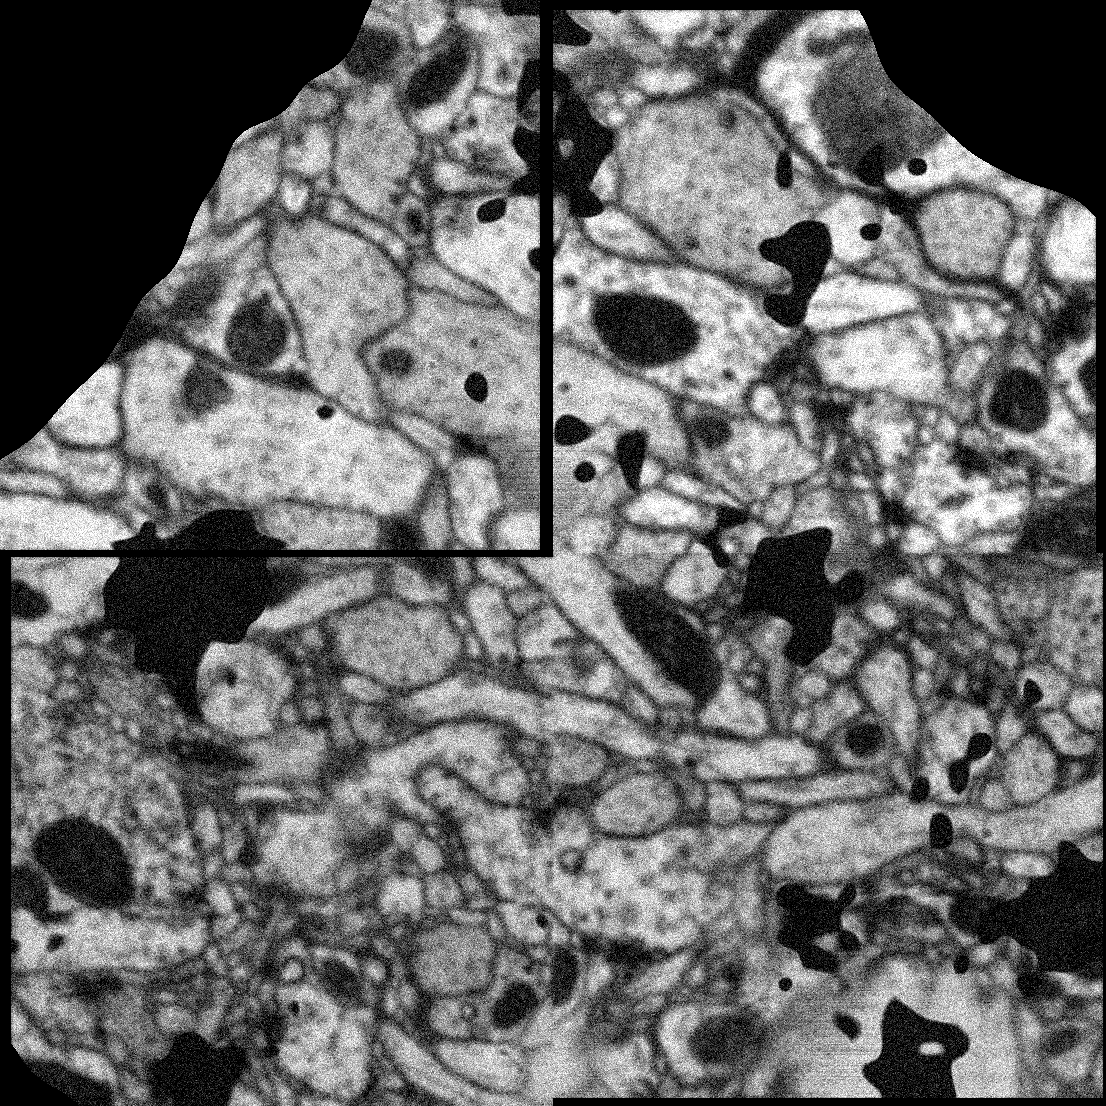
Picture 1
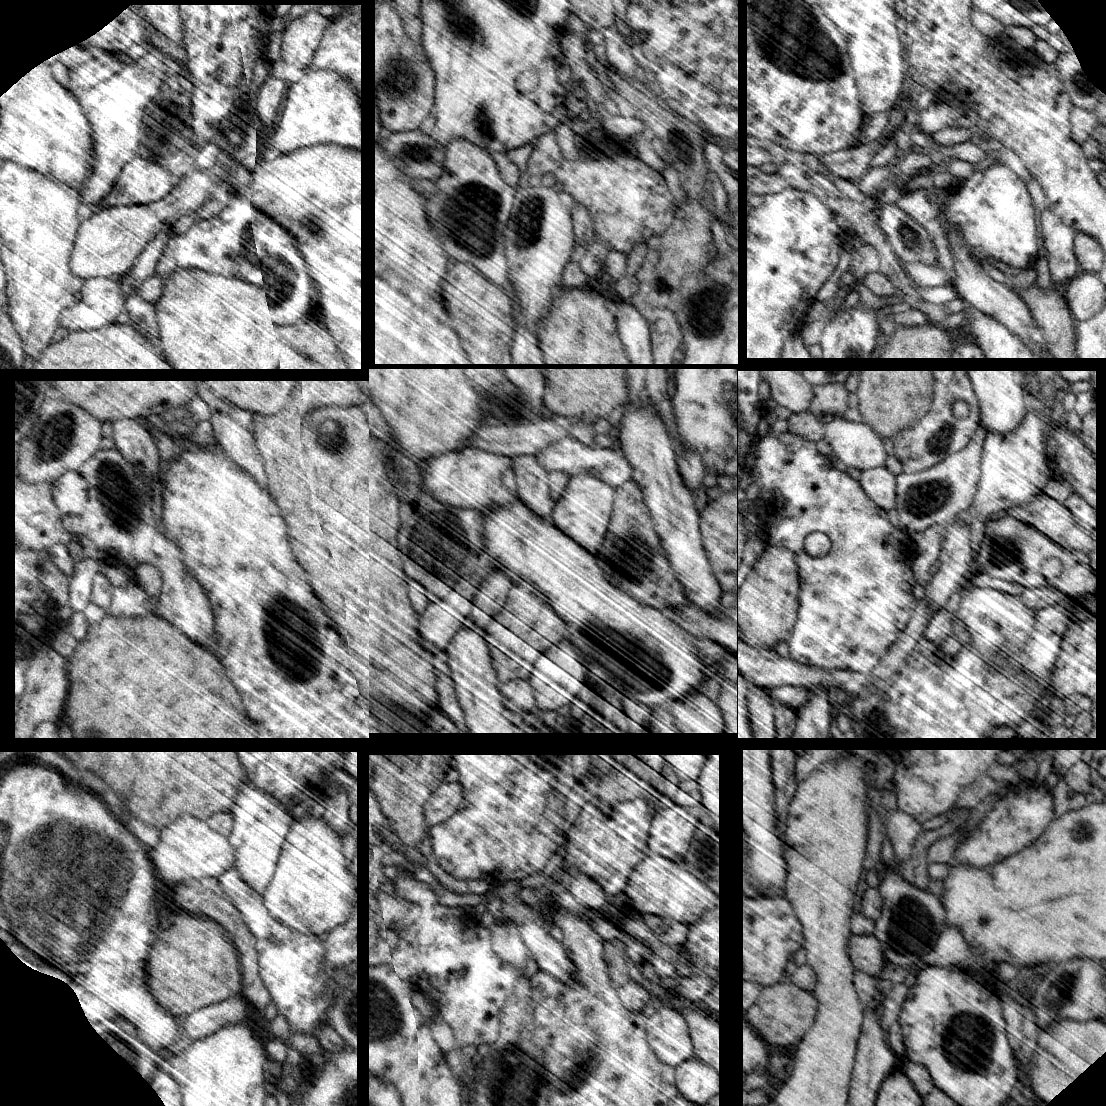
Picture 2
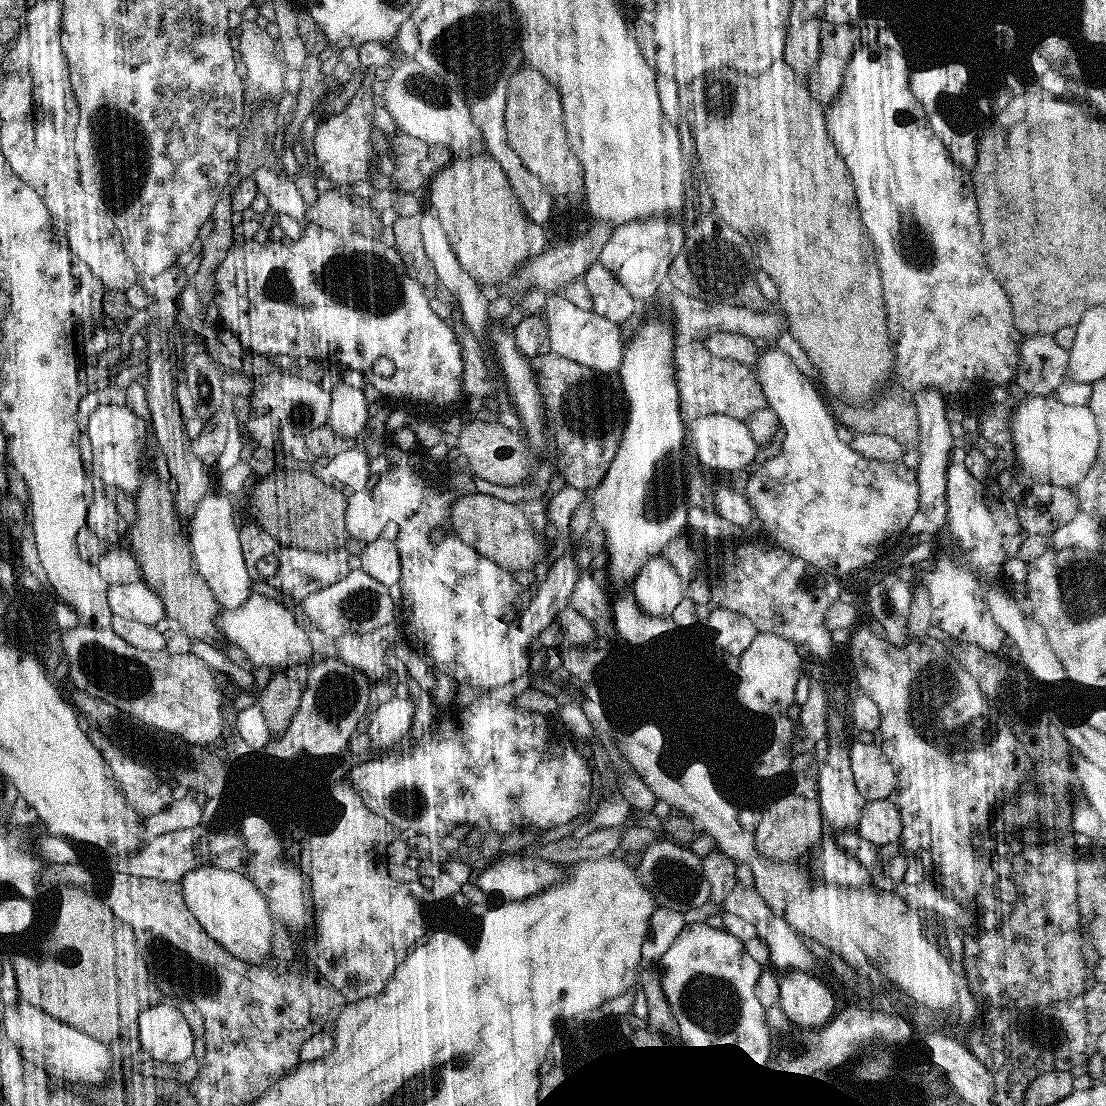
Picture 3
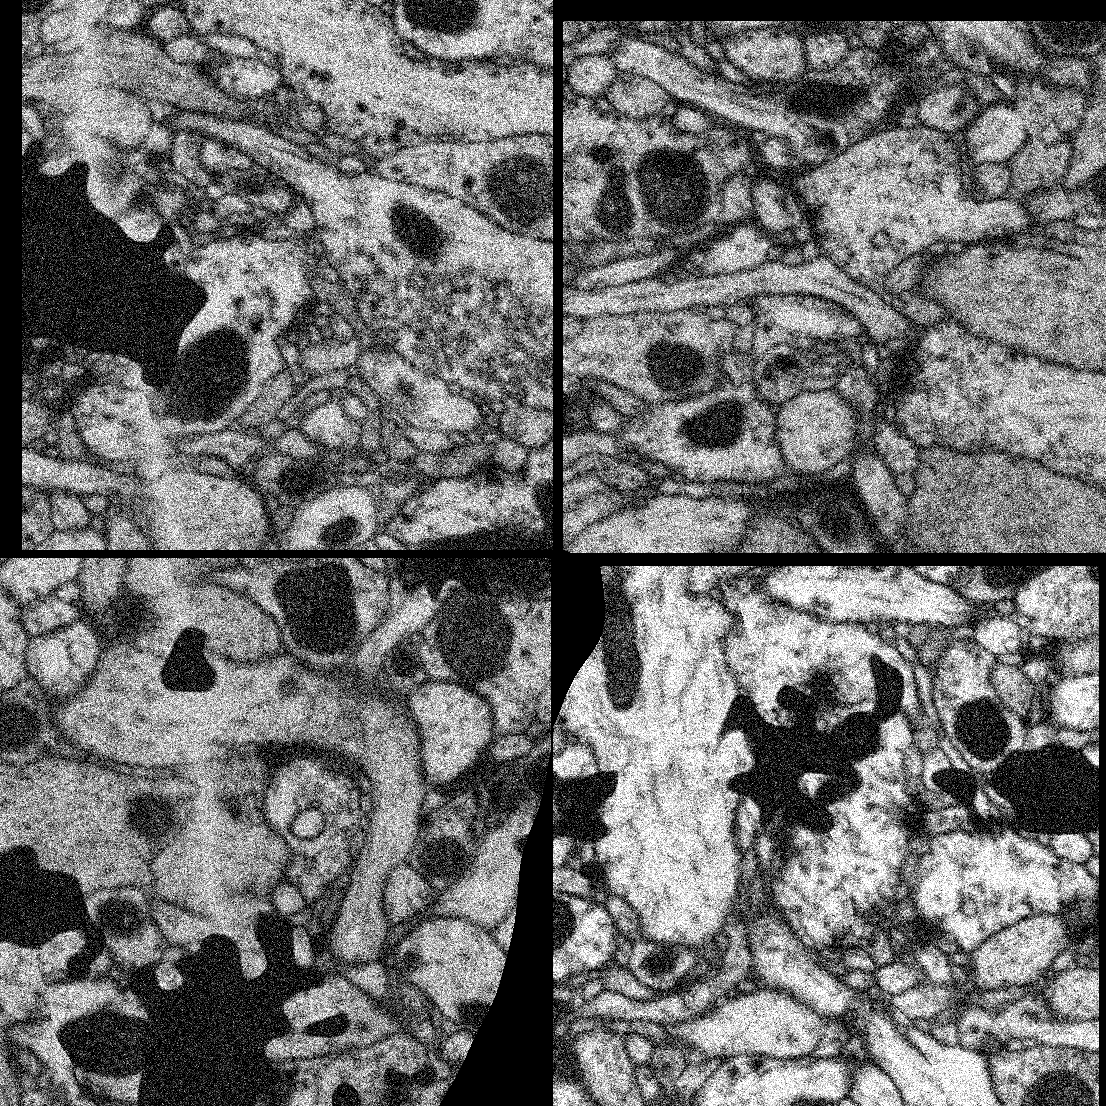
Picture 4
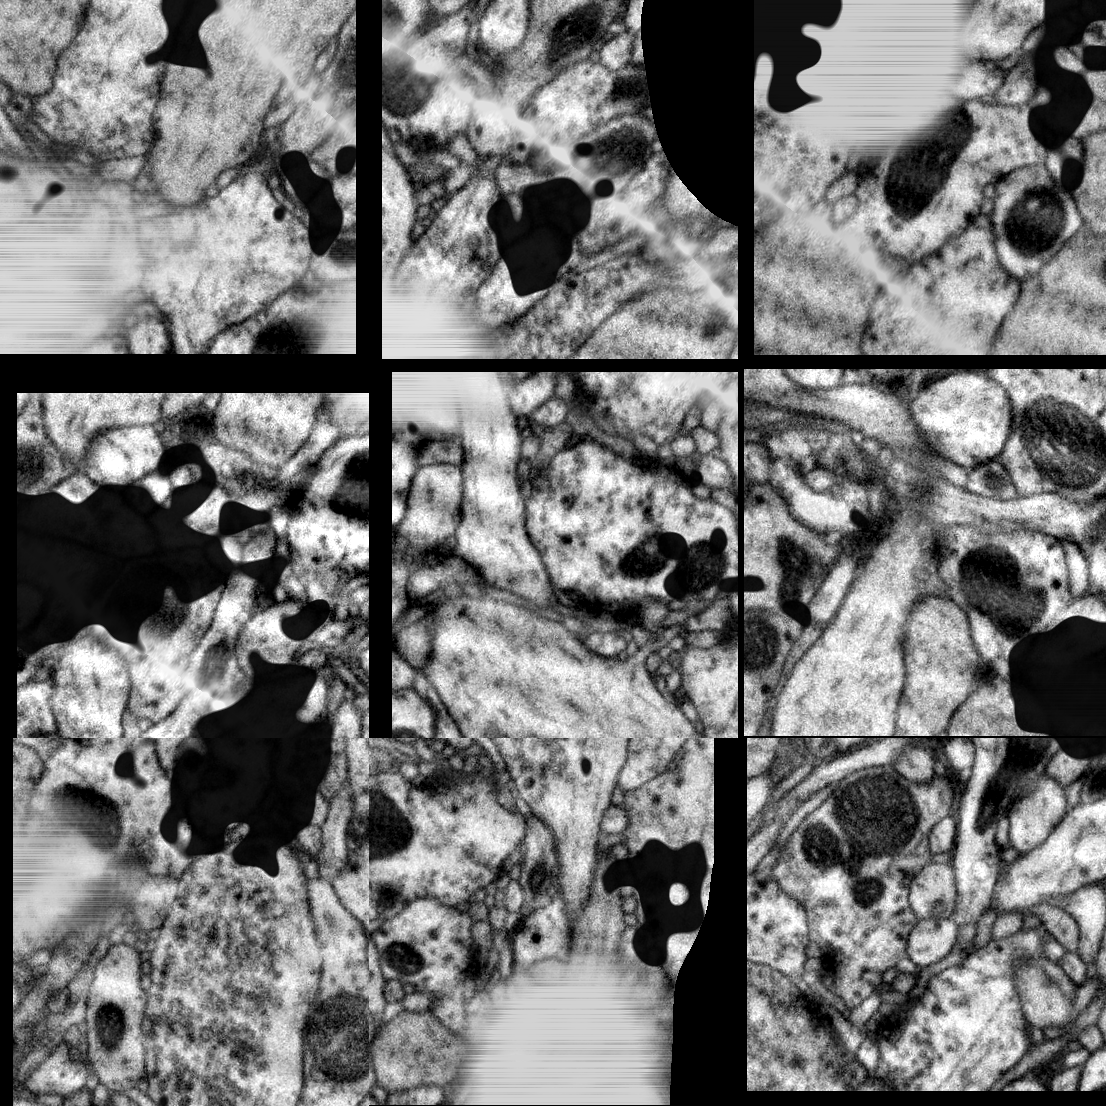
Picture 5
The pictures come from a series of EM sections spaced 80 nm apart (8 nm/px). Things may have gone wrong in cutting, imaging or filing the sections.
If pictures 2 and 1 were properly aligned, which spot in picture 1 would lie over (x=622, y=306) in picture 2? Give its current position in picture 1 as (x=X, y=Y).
(x=342, y=677)

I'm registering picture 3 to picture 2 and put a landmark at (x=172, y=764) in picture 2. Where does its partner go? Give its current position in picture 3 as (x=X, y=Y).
(x=1061, y=259)

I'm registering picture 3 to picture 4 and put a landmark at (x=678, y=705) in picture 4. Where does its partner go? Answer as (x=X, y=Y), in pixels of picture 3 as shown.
(x=453, y=999)

